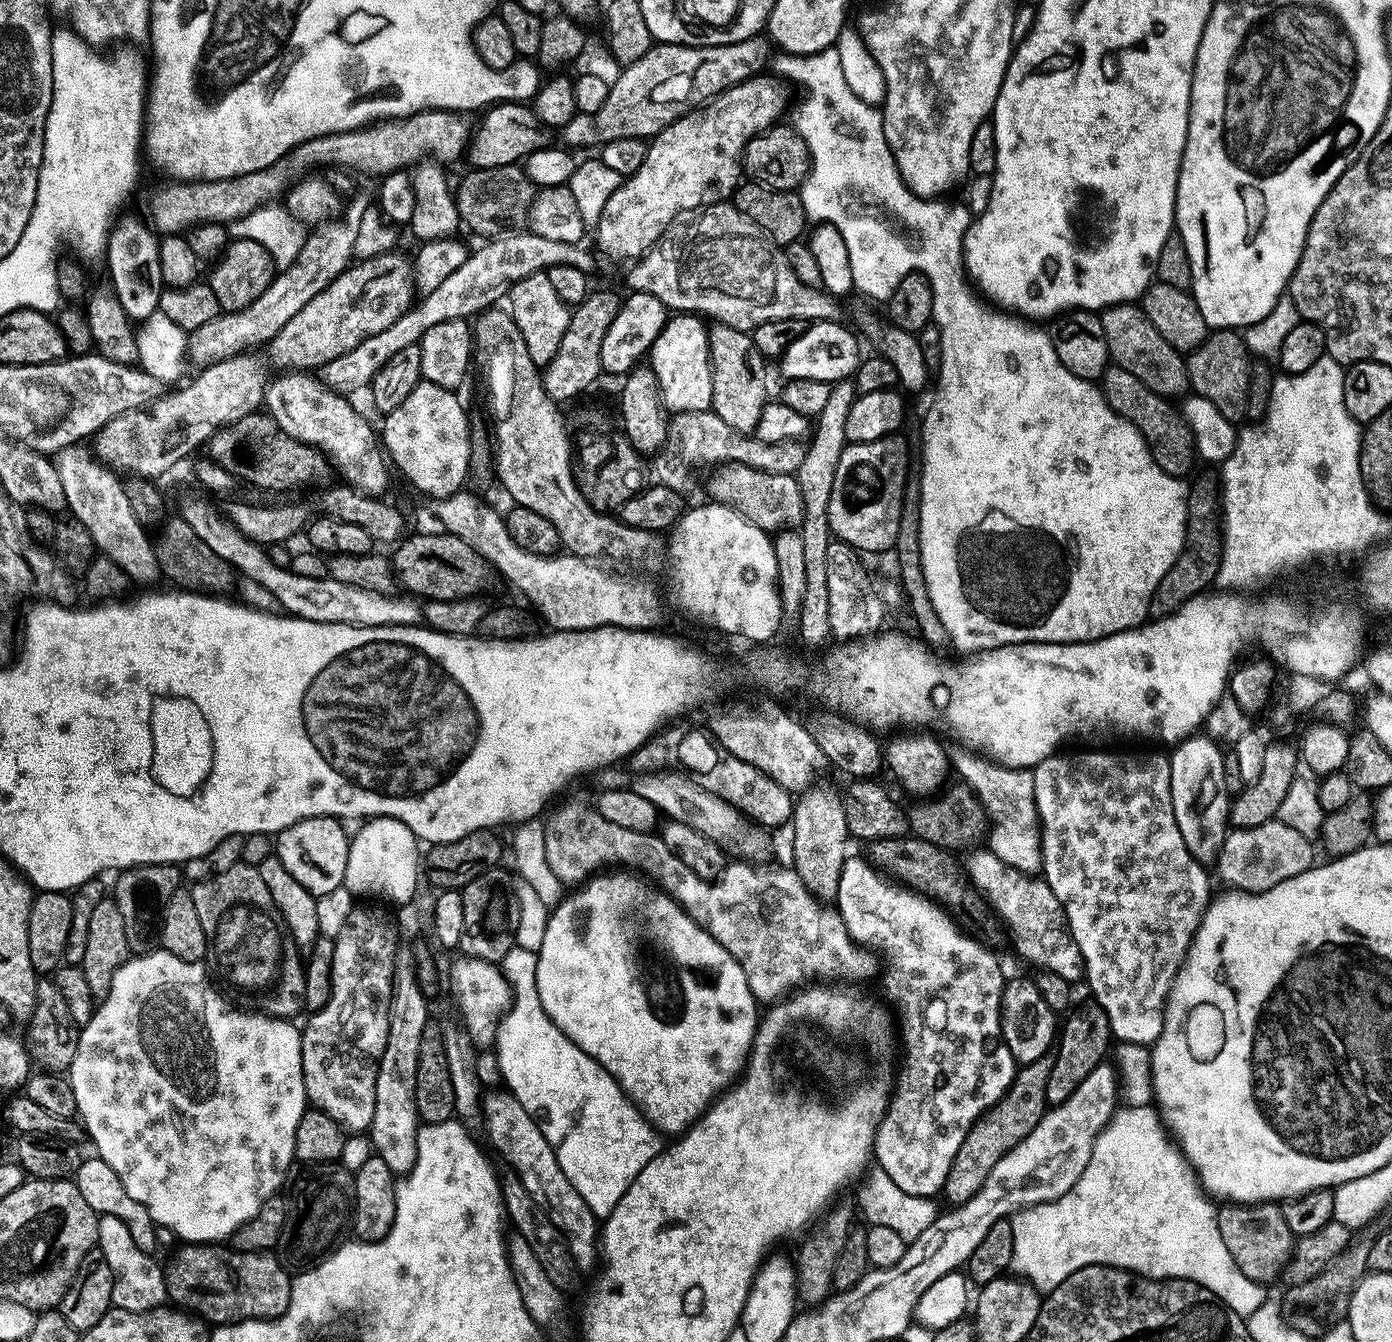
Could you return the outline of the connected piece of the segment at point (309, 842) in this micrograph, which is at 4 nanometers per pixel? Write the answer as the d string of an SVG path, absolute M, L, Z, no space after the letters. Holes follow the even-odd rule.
M312 816L312 824L300 820L289 828L283 828L274 840L274 856L280 859L281 869L289 872L306 888L308 893L314 897L330 894L330 890L341 887L346 874L346 862L348 861L348 846L350 840L340 840L344 831L339 819L328 824L328 816ZM316 832L324 836L320 844L316 844ZM328 832L336 836L336 840L328 840Z

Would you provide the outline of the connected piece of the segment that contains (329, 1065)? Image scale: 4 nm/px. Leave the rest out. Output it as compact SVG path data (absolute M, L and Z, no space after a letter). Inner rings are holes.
M302 1039L304 1095L315 1107L330 1114L349 1133L371 1129L374 1118L377 1060L360 1060L360 1074L338 1074L338 1060L332 1044L311 1044ZM352 1131L352 1132L351 1132Z

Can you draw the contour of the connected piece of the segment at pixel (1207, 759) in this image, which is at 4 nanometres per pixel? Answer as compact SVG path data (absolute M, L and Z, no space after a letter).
M1196 734L1183 741L1170 756L1174 818L1178 818L1182 842L1186 842L1192 857L1203 866L1219 857L1230 820L1230 795L1224 789L1224 760L1214 747L1207 735Z

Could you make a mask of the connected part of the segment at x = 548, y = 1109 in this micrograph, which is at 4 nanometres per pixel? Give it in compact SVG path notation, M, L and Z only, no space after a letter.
M517 946L502 961L502 971L510 978L514 1001L496 1029L494 1053L497 1062L504 1067L507 1091L516 1096L521 1106L540 1125L542 1134L555 1147L562 1173L586 1200L593 1214L597 1218L607 1218L614 1206L618 1206L622 1194L626 1194L636 1175L658 1155L657 1133L640 1115L639 1108L625 1096L620 1083L598 1061L587 1056L546 1014L536 989L536 957L533 949L531 952L528 948Z

